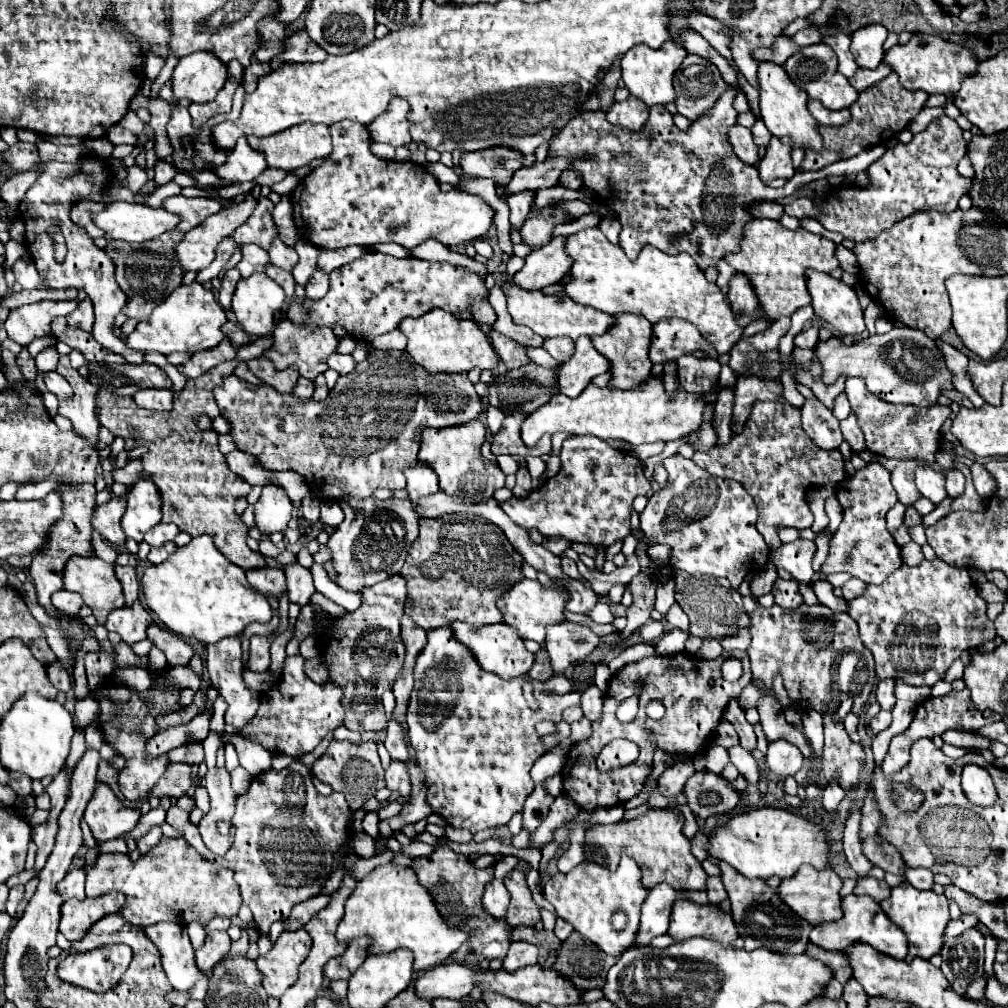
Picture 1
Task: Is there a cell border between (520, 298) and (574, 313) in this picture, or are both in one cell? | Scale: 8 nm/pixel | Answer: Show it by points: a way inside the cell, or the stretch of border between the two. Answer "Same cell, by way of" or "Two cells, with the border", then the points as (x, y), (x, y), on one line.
Same cell, by way of (544, 312)

